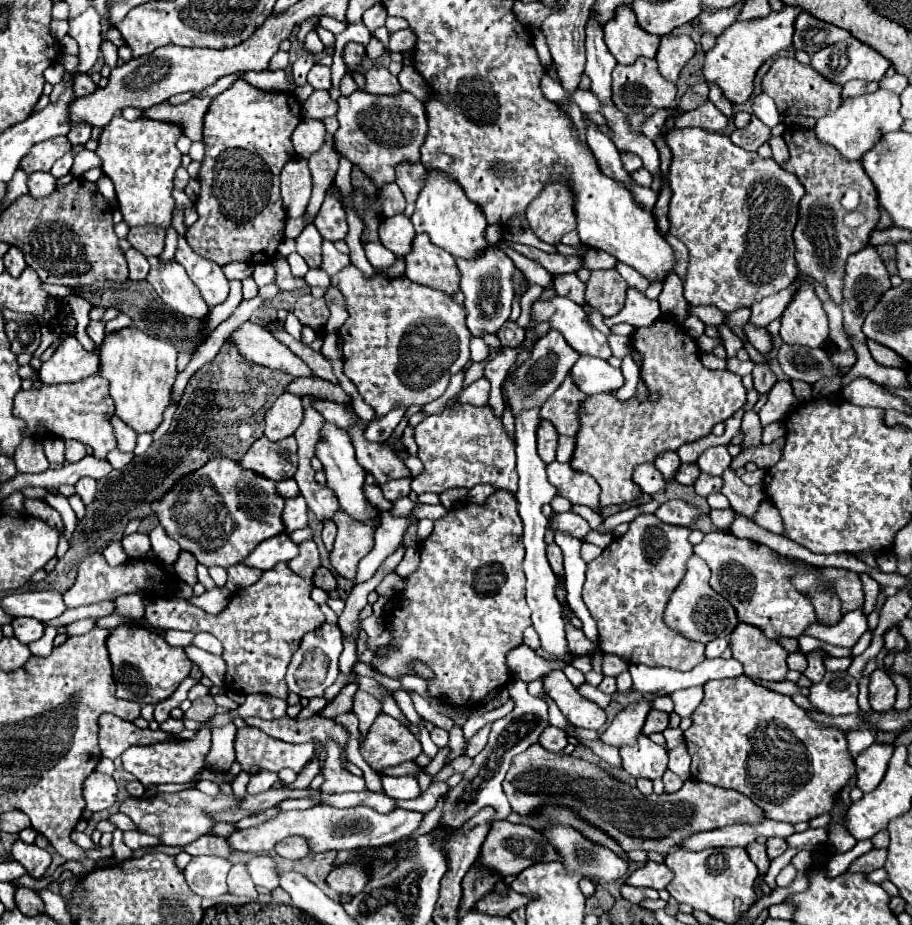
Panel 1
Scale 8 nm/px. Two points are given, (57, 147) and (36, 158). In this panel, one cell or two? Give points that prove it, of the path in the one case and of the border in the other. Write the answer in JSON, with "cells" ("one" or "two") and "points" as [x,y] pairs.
{"cells":"one","points":[[46,153]]}

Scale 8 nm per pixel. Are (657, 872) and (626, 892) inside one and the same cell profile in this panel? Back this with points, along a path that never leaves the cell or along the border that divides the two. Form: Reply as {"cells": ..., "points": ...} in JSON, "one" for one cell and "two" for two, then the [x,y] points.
{"cells":"two","points":[[625,885],[640,888],[648,887],[651,889],[656,889],[658,891]]}

